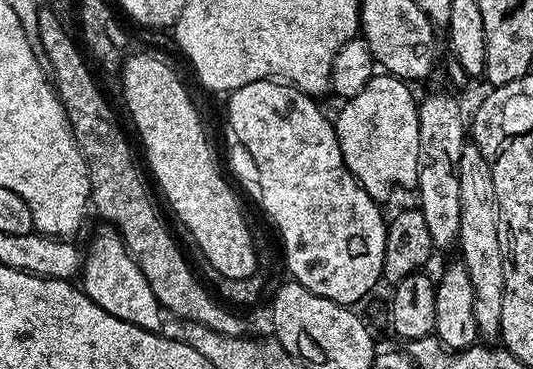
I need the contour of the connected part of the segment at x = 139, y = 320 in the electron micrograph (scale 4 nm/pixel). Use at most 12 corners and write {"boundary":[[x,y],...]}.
{"boundary":[[100,226],[83,292],[114,318],[160,332],[162,305],[123,237]]}

